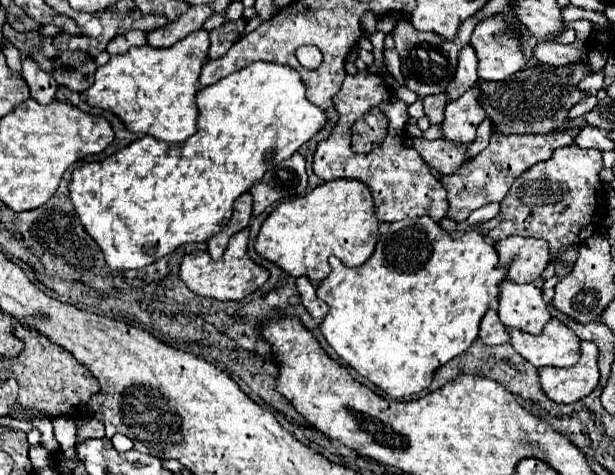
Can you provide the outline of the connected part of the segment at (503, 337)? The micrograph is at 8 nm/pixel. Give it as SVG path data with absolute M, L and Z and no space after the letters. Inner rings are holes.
M489 309L487 315L481 319L479 339L481 339L483 345L503 345L503 343L509 341L505 325L497 319L497 311Z

